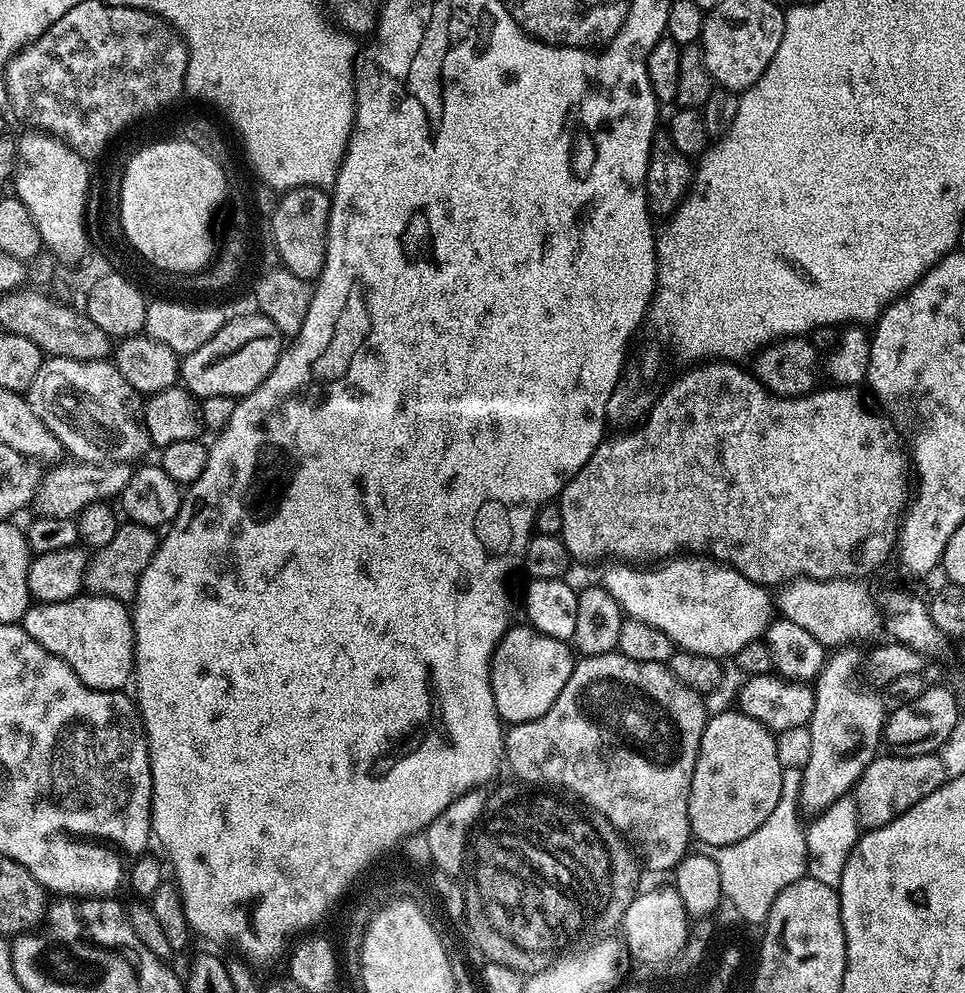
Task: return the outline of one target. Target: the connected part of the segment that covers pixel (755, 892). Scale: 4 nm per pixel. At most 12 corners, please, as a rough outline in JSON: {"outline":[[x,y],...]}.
{"outline":[[801,769],[742,842],[703,845],[723,899],[763,925],[808,870]]}

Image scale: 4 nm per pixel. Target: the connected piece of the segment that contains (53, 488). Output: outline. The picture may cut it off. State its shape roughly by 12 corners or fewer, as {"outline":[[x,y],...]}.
{"outline":[[57,463],[41,475],[34,508],[71,520],[115,501],[131,463]]}

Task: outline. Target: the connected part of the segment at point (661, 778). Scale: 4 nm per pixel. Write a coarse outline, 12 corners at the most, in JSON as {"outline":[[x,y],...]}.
{"outline":[[573,663],[518,780],[586,797],[645,869],[690,852],[710,715],[667,664]]}

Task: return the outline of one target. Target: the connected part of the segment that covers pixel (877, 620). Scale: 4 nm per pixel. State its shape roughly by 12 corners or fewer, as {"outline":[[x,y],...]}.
{"outline":[[801,578],[778,612],[828,650],[882,632],[882,608],[859,579]]}

